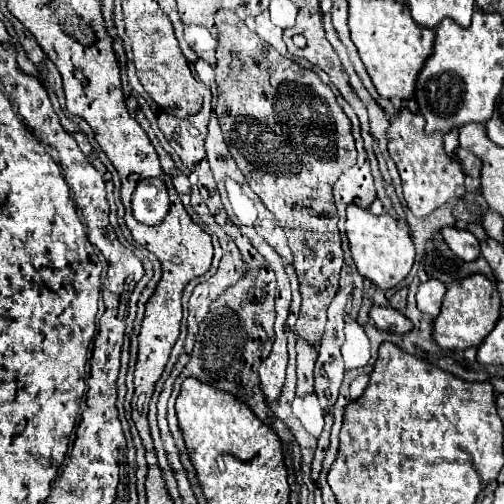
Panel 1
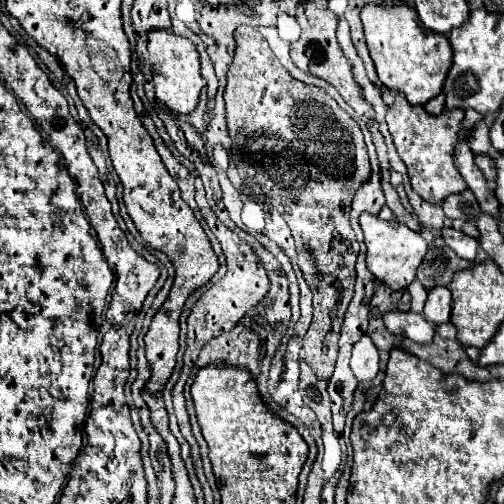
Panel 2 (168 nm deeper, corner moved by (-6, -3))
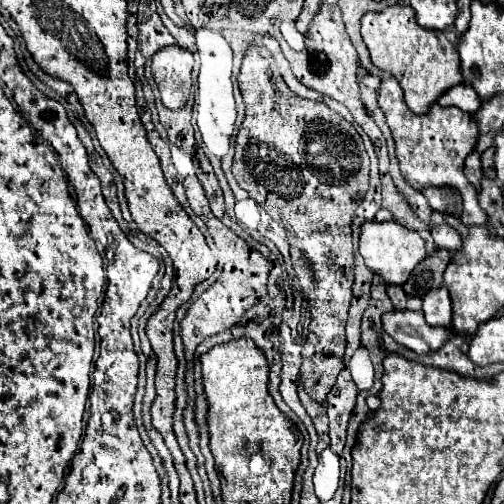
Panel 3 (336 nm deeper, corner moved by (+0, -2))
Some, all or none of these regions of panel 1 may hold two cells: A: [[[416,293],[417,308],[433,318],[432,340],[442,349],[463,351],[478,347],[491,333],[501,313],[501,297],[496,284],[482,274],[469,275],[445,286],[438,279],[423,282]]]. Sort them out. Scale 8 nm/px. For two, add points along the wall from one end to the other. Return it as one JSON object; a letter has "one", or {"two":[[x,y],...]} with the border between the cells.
{"A":{"two":[[447,286],[441,300],[439,312],[435,318]]}}

